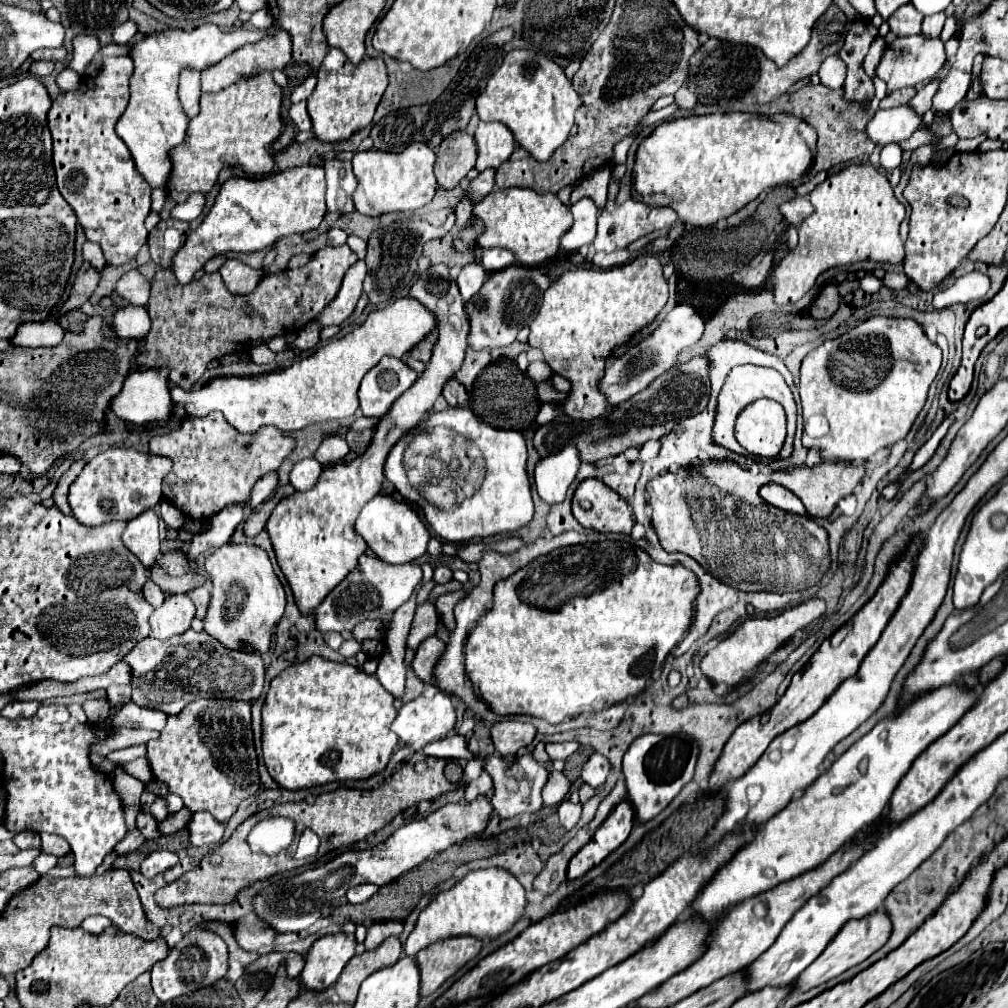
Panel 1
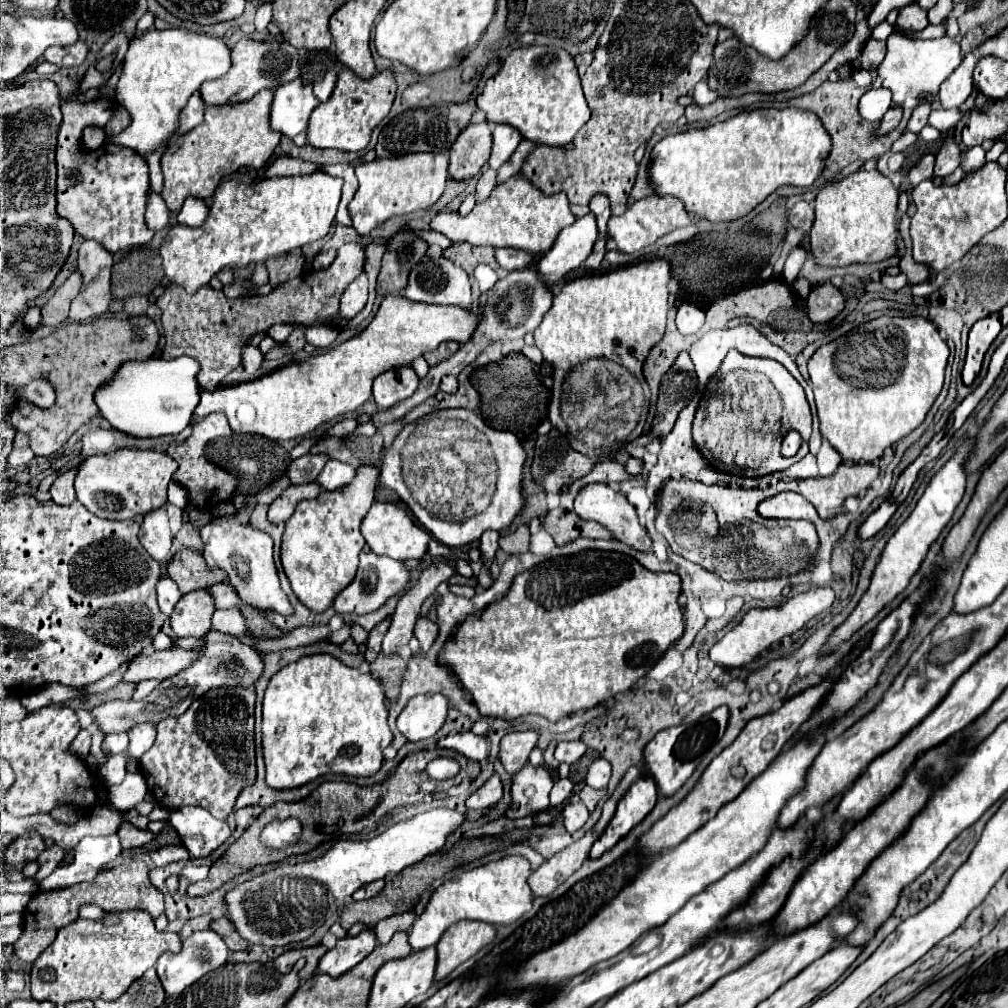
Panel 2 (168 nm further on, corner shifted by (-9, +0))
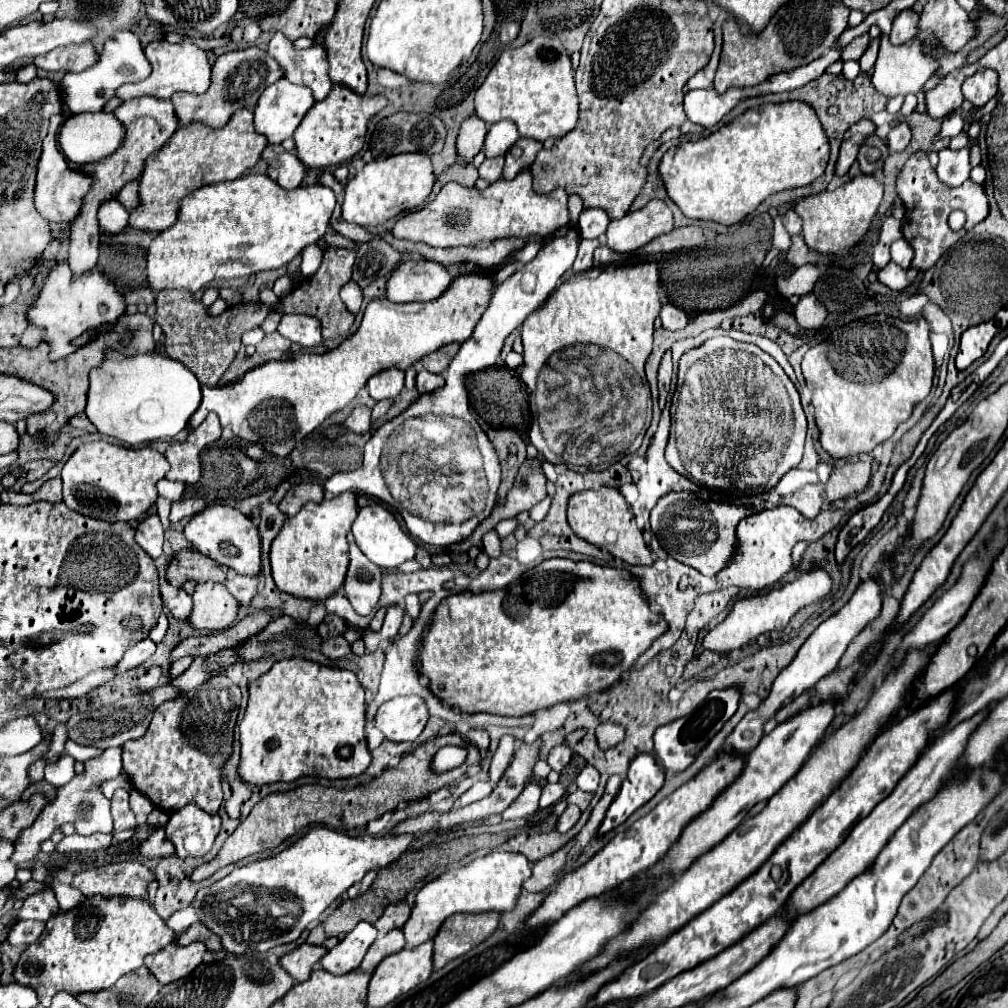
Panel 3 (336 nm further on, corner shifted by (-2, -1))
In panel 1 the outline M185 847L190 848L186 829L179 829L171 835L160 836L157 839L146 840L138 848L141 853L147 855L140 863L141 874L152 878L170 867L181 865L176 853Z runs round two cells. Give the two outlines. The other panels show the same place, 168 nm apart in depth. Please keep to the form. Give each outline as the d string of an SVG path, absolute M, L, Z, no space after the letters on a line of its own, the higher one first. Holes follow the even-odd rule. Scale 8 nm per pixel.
M179 829L179 831L171 833L171 835L160 836L153 840L146 840L138 849L141 853L148 855L148 853L159 850L168 850L177 853L180 849L185 849L185 847L190 848L188 831L186 831L186 829Z
M159 850L148 853L147 857L140 863L140 872L144 877L152 878L170 867L181 865L176 853L168 850Z

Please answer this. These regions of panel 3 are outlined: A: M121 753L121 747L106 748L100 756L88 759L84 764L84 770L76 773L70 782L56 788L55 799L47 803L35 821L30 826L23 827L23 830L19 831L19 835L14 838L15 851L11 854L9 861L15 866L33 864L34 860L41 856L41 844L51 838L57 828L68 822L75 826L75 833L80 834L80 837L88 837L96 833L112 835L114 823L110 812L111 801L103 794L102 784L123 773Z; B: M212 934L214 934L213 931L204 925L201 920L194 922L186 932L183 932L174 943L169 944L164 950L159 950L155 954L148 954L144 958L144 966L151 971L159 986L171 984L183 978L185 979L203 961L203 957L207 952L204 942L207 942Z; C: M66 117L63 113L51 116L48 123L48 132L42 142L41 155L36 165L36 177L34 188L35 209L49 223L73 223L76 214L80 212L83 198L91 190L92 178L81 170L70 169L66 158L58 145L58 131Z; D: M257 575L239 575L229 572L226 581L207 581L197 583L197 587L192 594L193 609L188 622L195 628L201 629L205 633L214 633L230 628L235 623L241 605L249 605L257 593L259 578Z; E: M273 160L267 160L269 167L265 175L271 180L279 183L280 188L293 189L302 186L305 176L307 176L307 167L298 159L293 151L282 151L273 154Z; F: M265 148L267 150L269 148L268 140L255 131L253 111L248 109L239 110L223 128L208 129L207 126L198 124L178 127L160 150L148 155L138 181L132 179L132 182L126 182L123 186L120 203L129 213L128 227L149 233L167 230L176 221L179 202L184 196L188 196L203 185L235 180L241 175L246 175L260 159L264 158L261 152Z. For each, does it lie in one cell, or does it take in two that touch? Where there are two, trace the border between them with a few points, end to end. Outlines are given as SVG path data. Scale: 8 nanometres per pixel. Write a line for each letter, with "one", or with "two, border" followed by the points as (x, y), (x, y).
A: one
B: two, border (175, 941), (177, 944), (188, 944), (196, 940), (203, 943)
C: one
D: two, border (223, 582), (231, 593), (241, 604)
E: one
F: two, border (138, 181), (138, 202), (130, 213)

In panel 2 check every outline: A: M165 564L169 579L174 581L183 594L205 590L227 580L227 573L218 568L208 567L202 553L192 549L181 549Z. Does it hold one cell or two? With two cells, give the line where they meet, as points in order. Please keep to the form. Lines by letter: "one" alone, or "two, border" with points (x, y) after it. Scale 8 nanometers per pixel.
A: one

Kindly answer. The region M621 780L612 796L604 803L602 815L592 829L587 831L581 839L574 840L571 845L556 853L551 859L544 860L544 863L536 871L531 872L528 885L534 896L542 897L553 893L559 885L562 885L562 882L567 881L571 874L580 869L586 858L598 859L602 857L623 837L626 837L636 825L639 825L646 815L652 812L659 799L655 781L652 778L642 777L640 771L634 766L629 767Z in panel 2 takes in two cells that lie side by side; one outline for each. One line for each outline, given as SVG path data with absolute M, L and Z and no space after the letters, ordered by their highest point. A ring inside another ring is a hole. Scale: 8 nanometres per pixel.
M629 767L627 773L623 779L621 779L622 781L619 782L619 785L617 785L618 787L616 787L616 790L612 793L612 796L604 803L602 815L592 829L587 831L581 839L574 840L571 845L568 845L568 847L562 849L559 853L556 853L551 859L548 859L547 861L544 860L544 863L540 865L536 871L531 872L530 878L528 878L528 885L534 896L542 897L550 895L557 887L559 887L559 885L562 885L562 882L567 881L567 879L571 877L571 874L580 869L584 864L584 861L586 861L586 858L589 858L592 844L599 839L601 833L606 830L608 823L614 816L618 801L620 801L620 798L625 795L626 791L628 791L631 785L633 785L640 776L641 773L637 767Z
M640 776L618 801L616 812L606 830L592 844L589 858L598 859L616 846L652 812L658 799L655 781Z

